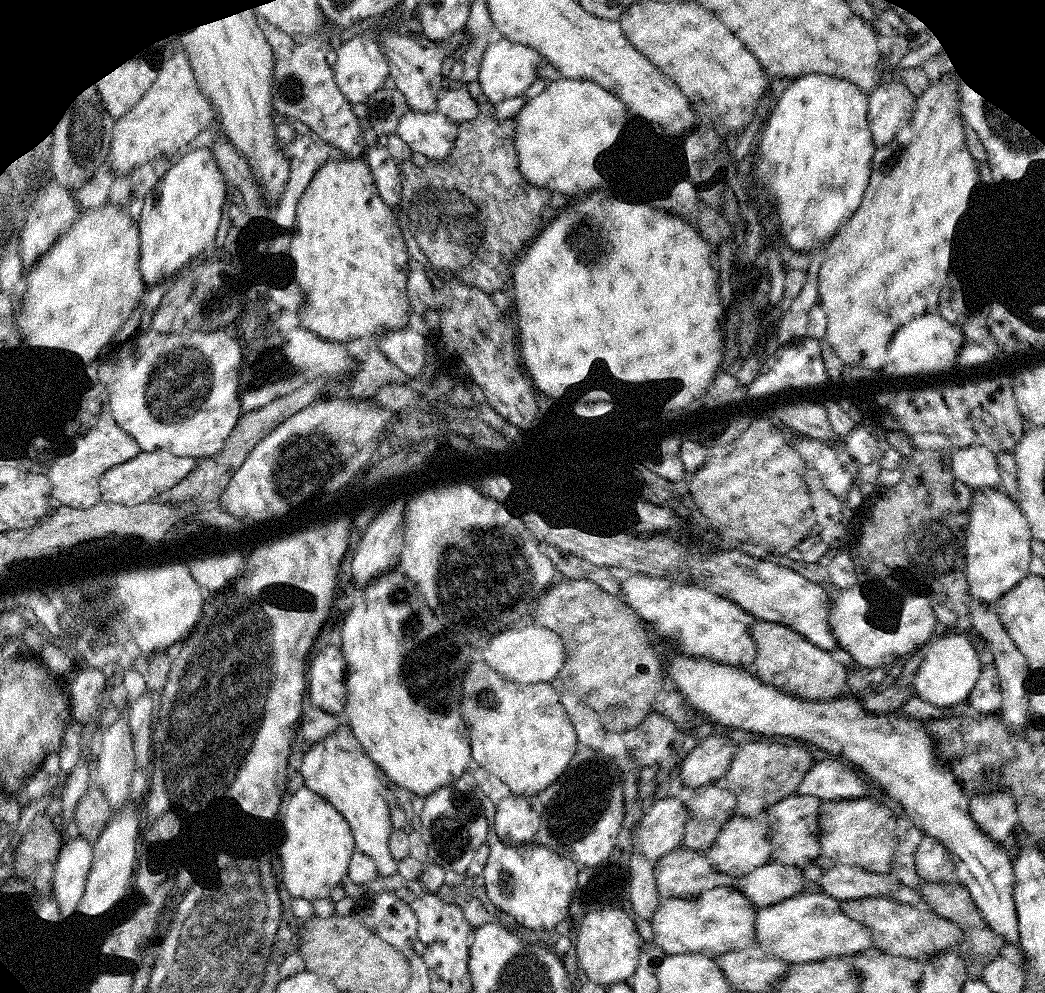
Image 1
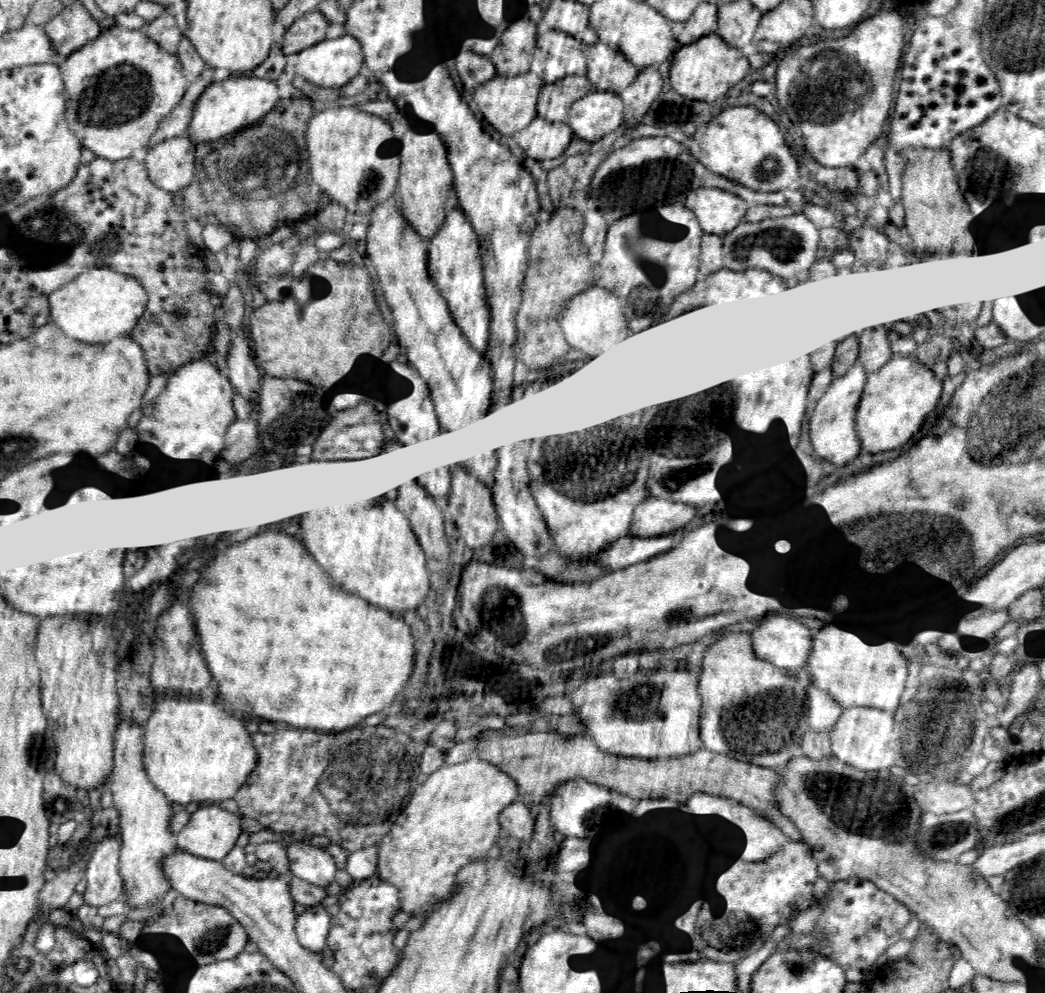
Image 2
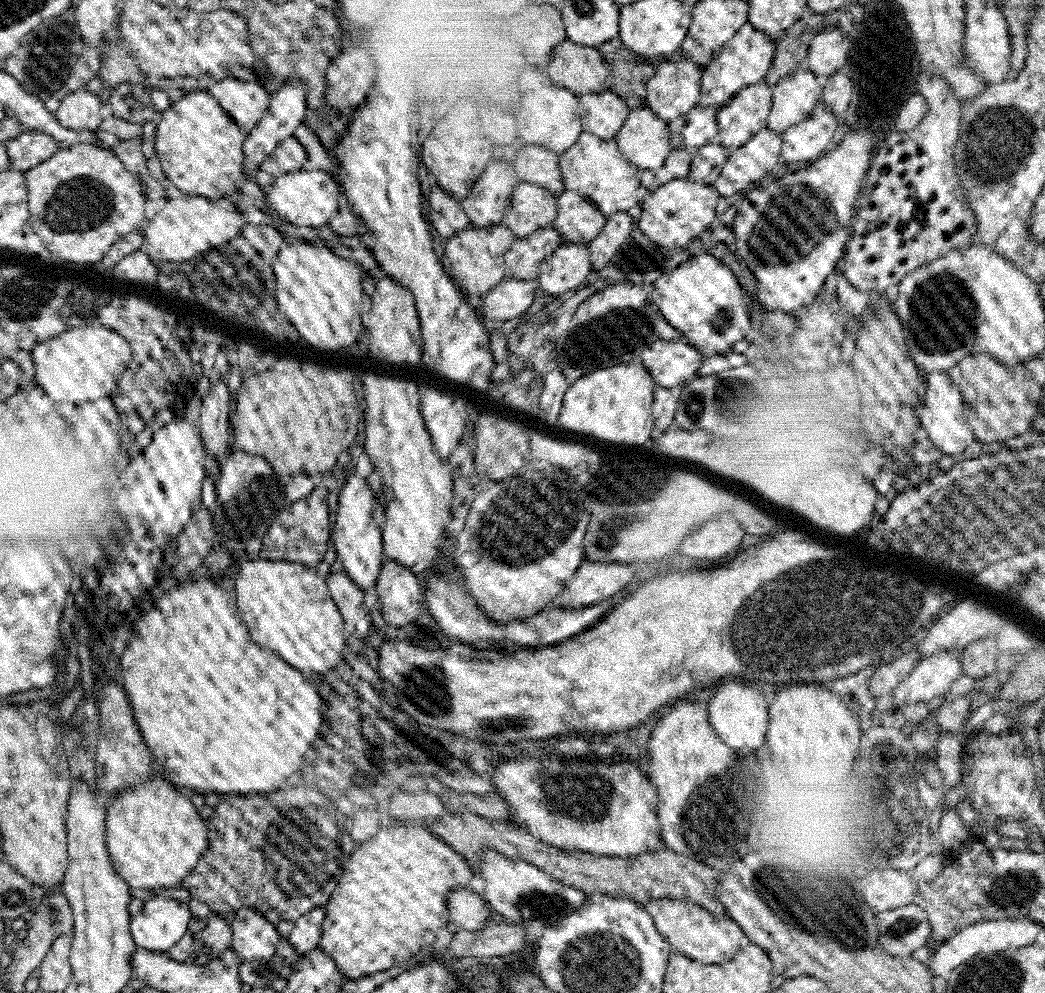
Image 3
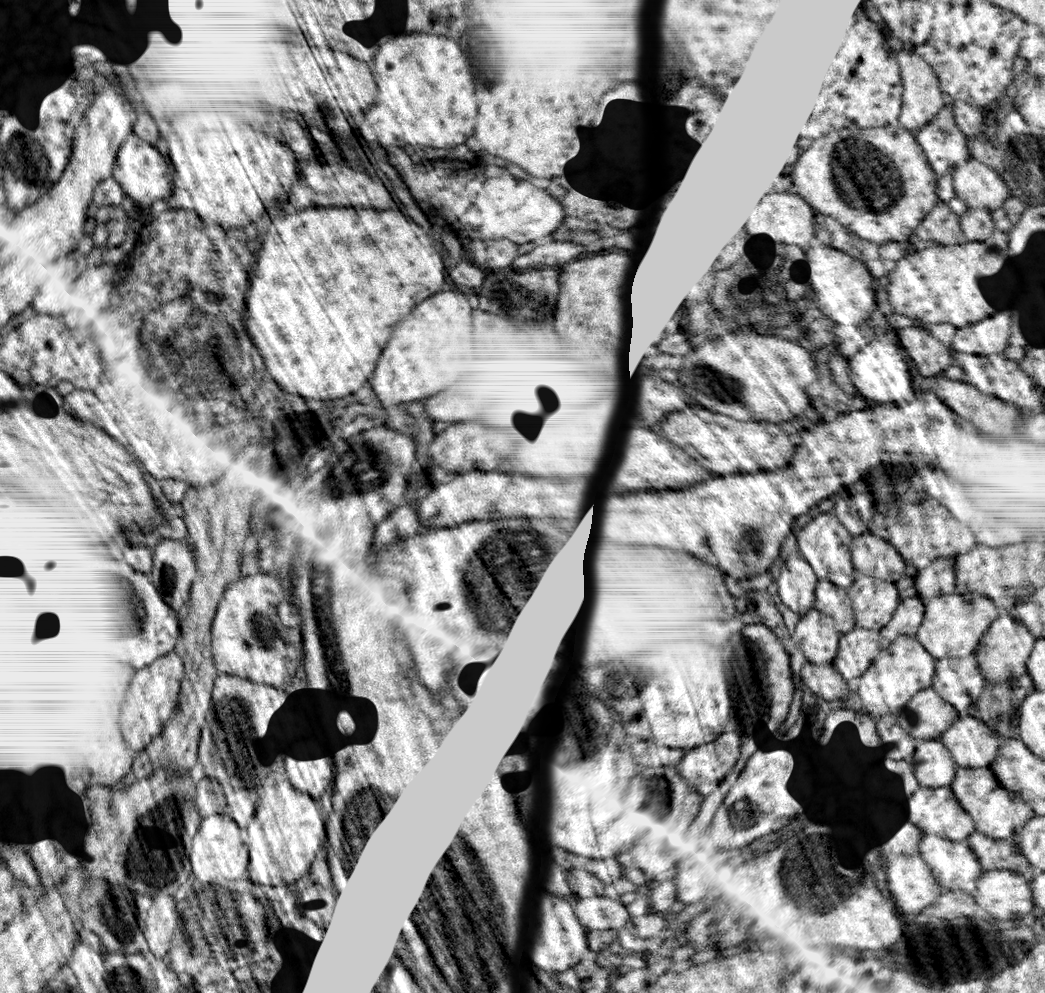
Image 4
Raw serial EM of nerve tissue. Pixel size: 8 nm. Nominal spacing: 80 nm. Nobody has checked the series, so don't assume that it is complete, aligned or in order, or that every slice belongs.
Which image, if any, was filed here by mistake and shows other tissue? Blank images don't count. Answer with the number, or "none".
none

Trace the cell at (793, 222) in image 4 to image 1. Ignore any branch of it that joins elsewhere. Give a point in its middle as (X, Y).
(974, 467)

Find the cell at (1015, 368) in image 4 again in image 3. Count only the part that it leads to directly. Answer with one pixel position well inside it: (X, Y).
(289, 107)

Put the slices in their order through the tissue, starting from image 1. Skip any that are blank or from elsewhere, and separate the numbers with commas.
1, 3, 2, 4

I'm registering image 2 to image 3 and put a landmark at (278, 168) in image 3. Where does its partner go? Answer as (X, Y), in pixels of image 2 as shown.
(306, 38)

